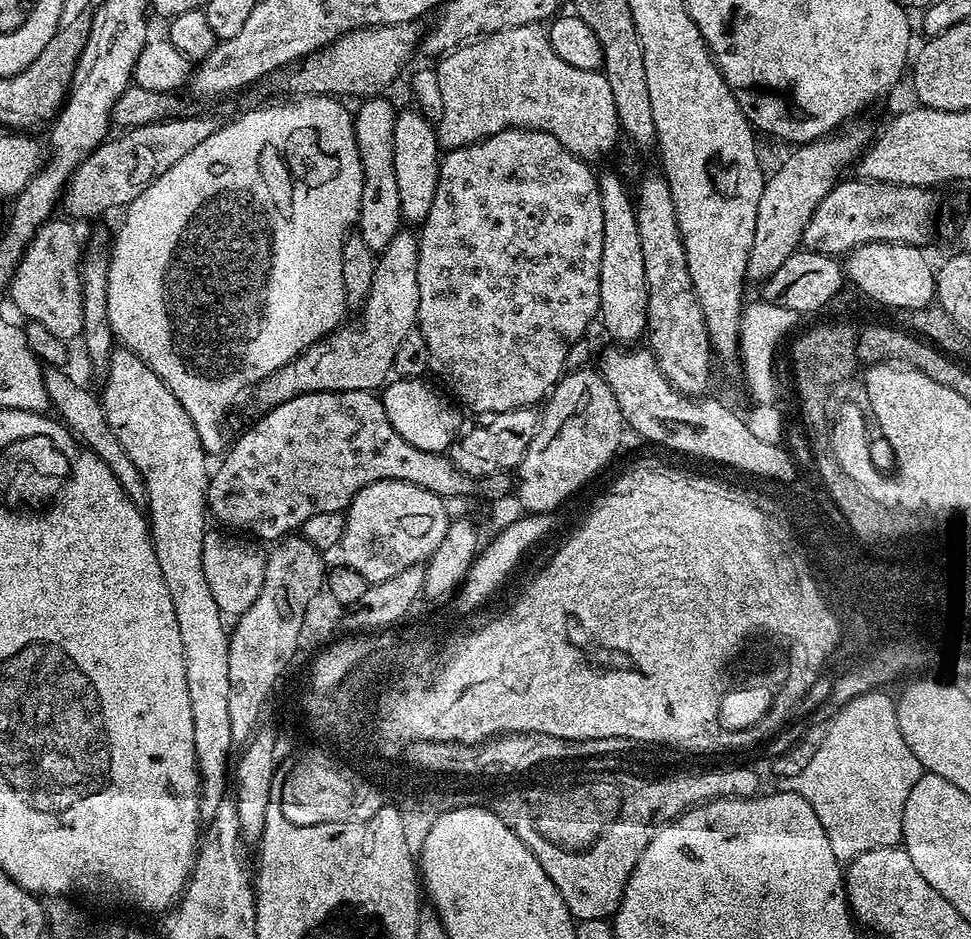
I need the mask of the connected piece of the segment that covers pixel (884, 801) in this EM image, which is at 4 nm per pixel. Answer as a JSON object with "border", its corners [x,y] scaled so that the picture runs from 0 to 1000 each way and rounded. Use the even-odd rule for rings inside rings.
{"border":[[[912,737],[888,738],[861,758],[838,807],[818,827],[819,843],[834,854],[867,918],[892,909],[892,905],[922,903],[930,896],[929,863],[950,824],[945,807],[925,777],[923,745]]]}

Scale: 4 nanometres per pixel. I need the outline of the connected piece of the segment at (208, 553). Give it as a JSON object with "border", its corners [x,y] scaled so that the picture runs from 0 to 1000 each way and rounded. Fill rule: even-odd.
{"border":[[[229,564],[223,565],[211,565],[208,579],[209,610],[227,652],[243,658],[261,643],[269,630],[274,592],[271,587],[268,588],[265,578]]]}

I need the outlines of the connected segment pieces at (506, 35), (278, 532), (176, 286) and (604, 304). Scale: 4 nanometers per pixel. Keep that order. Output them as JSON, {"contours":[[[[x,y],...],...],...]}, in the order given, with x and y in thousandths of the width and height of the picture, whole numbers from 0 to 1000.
{"contours":[[[[543,26],[542,28],[529,28],[521,32],[513,32],[506,34],[504,38],[495,38],[487,42],[485,45],[475,47],[473,51],[461,56],[452,65],[453,69],[448,69],[447,76],[450,83],[451,95],[454,96],[455,115],[451,125],[451,148],[454,159],[464,160],[467,158],[475,158],[481,153],[487,153],[493,149],[499,149],[503,145],[508,145],[514,141],[519,141],[523,136],[548,136],[551,141],[561,141],[571,147],[575,147],[575,151],[579,151],[579,155],[583,160],[587,160],[598,170],[609,171],[610,157],[614,153],[614,162],[618,166],[622,166],[634,153],[635,142],[633,140],[626,141],[626,128],[630,134],[636,133],[636,117],[629,115],[632,109],[632,100],[628,97],[628,87],[624,87],[621,76],[615,75],[595,75],[595,70],[587,70],[587,66],[579,66],[579,62],[575,62],[575,58],[571,58],[571,49],[566,49],[564,44],[564,35],[556,26]]],[[[325,416],[319,420],[305,421],[301,425],[297,425],[286,432],[275,436],[272,442],[262,454],[257,455],[240,474],[232,480],[228,487],[229,492],[225,498],[219,499],[215,508],[213,522],[213,544],[215,548],[220,550],[221,554],[227,556],[228,561],[246,567],[263,574],[287,576],[296,572],[299,568],[310,563],[316,552],[321,552],[324,547],[344,546],[355,544],[363,536],[365,529],[373,523],[377,518],[383,517],[387,512],[418,512],[424,517],[435,518],[444,524],[449,524],[451,518],[463,518],[468,513],[468,509],[473,506],[471,498],[468,496],[464,487],[456,482],[435,480],[424,473],[418,471],[402,452],[393,425],[390,421],[379,416]]],[[[310,102],[297,106],[298,111],[280,111],[277,115],[264,115],[261,119],[251,119],[244,128],[239,128],[236,132],[232,131],[220,143],[216,143],[216,147],[212,147],[210,151],[200,155],[200,160],[196,160],[196,164],[192,164],[192,168],[187,168],[187,173],[179,173],[179,177],[175,177],[175,181],[171,181],[161,192],[154,194],[147,202],[146,207],[138,211],[136,217],[132,218],[128,227],[128,235],[124,239],[124,244],[119,247],[119,257],[113,260],[113,276],[111,278],[111,304],[109,305],[109,330],[113,332],[113,347],[115,348],[116,359],[127,370],[133,371],[138,377],[142,377],[142,381],[146,381],[146,386],[150,386],[150,390],[154,390],[154,394],[159,394],[159,398],[163,398],[163,403],[167,403],[167,407],[175,415],[175,420],[179,420],[179,424],[183,424],[183,428],[187,428],[187,437],[192,437],[192,441],[196,441],[196,449],[200,449],[200,454],[204,458],[204,466],[208,471],[211,482],[218,481],[230,482],[233,477],[231,471],[231,446],[235,443],[235,438],[243,430],[243,425],[250,420],[251,416],[263,414],[269,405],[286,394],[290,390],[295,390],[295,386],[299,386],[303,380],[317,372],[320,366],[324,366],[326,362],[333,362],[340,354],[346,353],[348,346],[355,340],[356,333],[355,311],[352,300],[352,275],[353,260],[358,249],[364,246],[367,233],[371,227],[371,216],[373,215],[373,173],[371,171],[371,161],[369,160],[369,151],[365,143],[365,134],[363,133],[364,120],[357,119],[349,110],[349,105],[340,102]]],[[[626,181],[623,187],[617,188],[618,210],[620,211],[620,283],[618,284],[618,335],[617,340],[622,341],[622,349],[631,358],[633,365],[639,368],[651,368],[656,365],[655,362],[664,357],[667,351],[667,310],[665,309],[665,283],[661,279],[661,252],[657,249],[657,232],[655,231],[655,218],[652,208],[646,204],[644,193],[634,187],[633,182]]]]}

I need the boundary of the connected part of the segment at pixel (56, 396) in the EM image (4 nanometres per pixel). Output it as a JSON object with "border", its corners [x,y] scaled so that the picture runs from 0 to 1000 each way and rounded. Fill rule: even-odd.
{"border":[[[49,390],[44,395],[49,428],[56,439],[58,435],[57,442],[61,444],[66,455],[74,461],[79,470],[83,469],[87,472],[83,474],[90,480],[101,483],[101,488],[105,488],[105,492],[109,492],[113,505],[117,505],[117,509],[122,509],[126,522],[130,522],[134,535],[138,535],[138,539],[142,539],[144,545],[151,546],[150,513],[146,509],[146,505],[142,505],[142,496],[138,496],[138,492],[134,492],[134,483],[130,483],[130,479],[126,479],[126,471],[122,471],[117,458],[113,458],[113,449],[109,449],[109,437],[104,423],[102,421],[94,422],[84,410],[77,409],[66,397],[65,391]]]}

